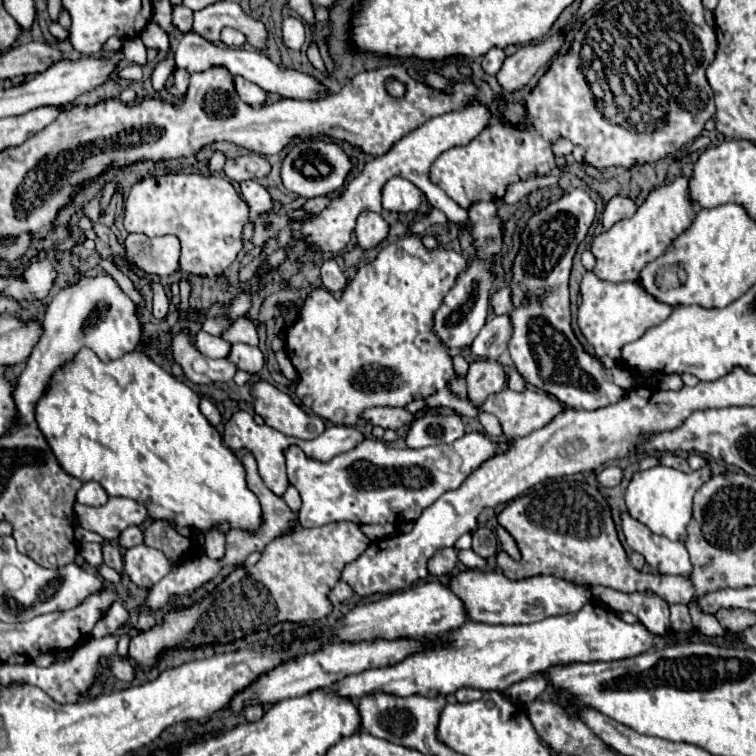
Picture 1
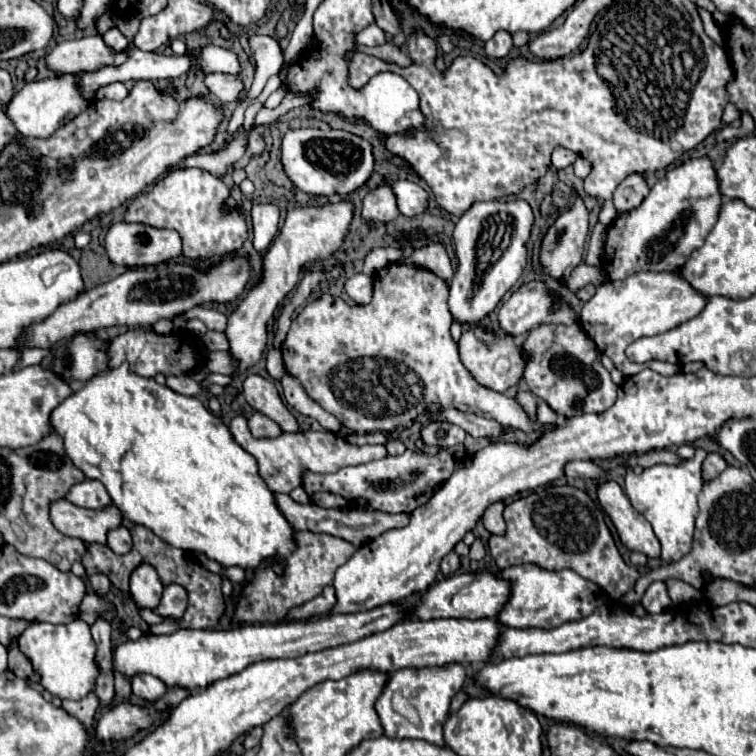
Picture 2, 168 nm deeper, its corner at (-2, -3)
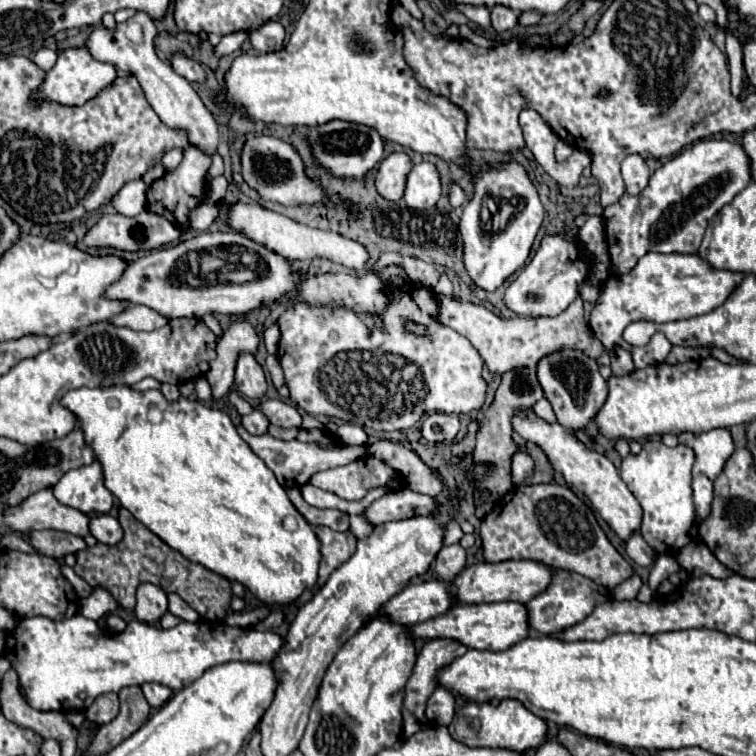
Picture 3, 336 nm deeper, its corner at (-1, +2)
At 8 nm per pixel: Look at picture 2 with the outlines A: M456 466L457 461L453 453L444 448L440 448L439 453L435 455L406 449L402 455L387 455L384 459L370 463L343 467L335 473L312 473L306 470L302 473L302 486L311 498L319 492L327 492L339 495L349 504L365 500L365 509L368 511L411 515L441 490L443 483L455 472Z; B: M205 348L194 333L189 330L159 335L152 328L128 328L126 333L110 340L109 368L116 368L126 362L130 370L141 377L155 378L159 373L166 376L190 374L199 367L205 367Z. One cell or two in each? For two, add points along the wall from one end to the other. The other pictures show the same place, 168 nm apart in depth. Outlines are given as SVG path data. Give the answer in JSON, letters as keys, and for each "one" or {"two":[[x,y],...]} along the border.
{"A":"one","B":"one"}

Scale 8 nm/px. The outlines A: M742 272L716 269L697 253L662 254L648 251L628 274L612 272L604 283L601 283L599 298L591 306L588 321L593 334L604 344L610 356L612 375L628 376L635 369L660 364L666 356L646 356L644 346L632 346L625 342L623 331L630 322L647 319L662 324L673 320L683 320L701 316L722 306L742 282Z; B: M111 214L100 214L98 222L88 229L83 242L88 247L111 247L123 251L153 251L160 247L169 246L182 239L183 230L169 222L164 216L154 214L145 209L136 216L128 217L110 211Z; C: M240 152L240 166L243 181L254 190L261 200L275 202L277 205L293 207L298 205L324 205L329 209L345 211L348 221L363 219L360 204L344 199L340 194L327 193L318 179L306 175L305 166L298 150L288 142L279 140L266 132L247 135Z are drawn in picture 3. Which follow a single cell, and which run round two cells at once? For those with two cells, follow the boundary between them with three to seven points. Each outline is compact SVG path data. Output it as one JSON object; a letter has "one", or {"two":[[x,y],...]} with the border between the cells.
{"A":{"two":[[607,349],[613,345],[623,347],[631,355],[635,368]]},"B":"one","C":"one"}

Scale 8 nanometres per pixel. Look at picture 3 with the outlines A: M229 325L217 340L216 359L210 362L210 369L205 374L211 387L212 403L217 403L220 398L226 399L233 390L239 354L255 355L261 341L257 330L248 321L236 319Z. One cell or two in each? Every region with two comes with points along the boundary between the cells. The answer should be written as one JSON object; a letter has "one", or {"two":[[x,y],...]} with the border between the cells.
{"A":"one"}

